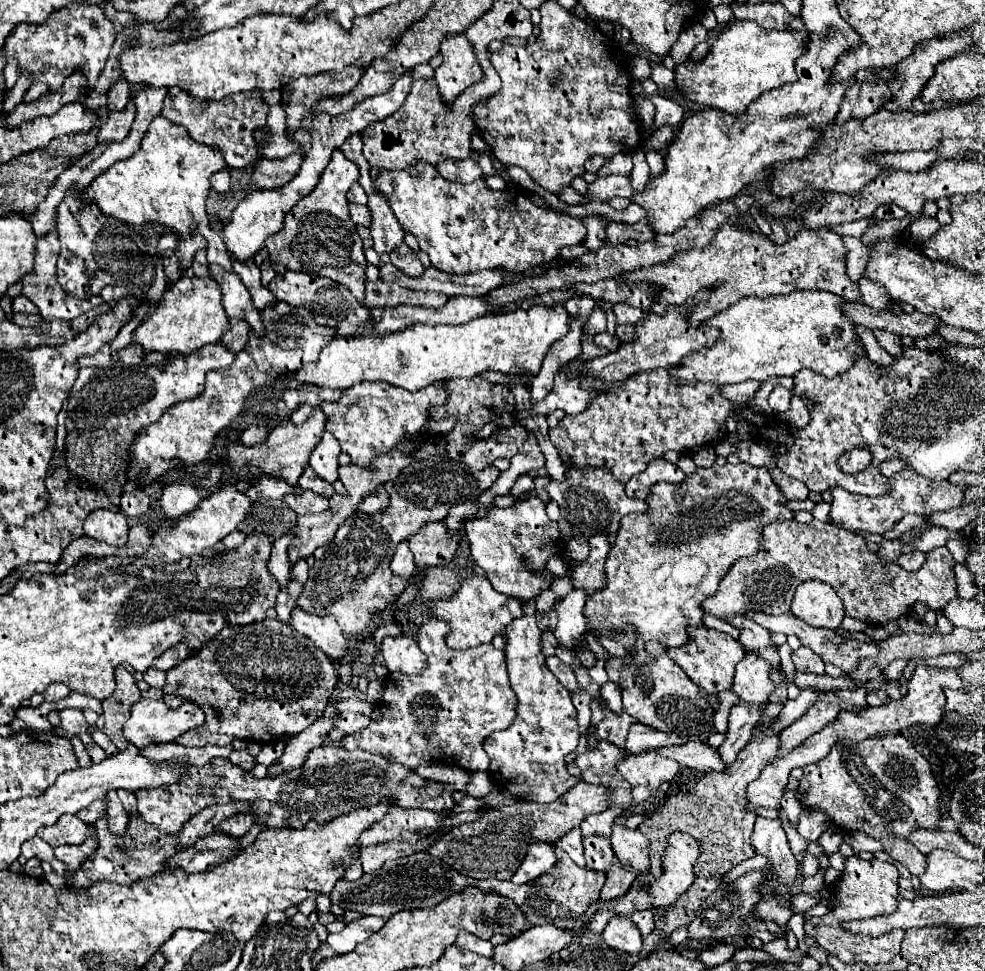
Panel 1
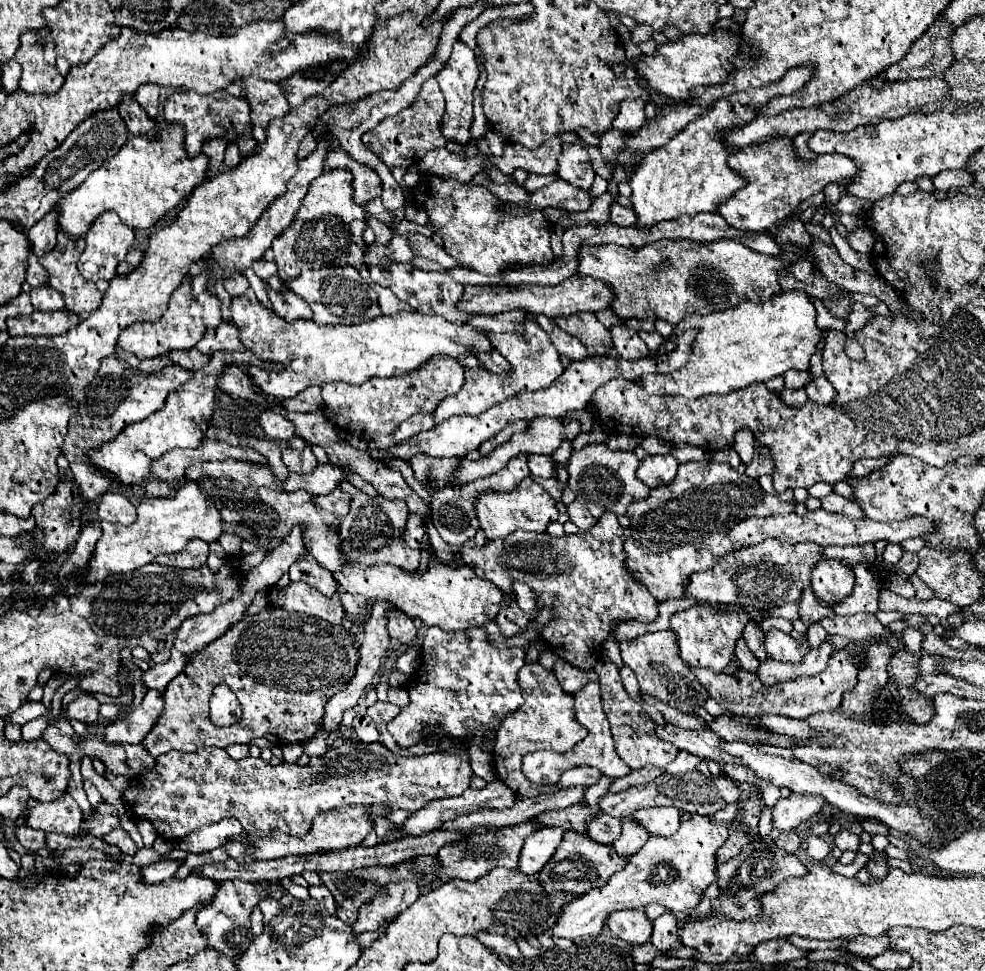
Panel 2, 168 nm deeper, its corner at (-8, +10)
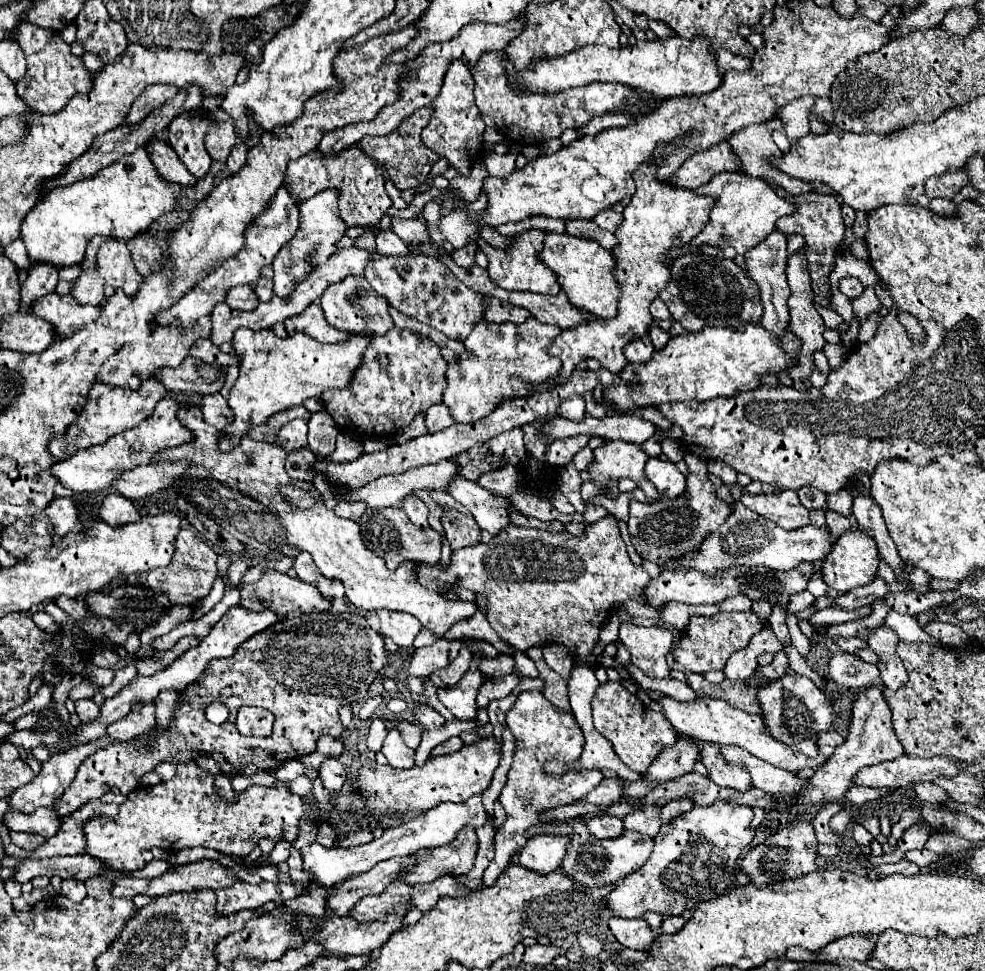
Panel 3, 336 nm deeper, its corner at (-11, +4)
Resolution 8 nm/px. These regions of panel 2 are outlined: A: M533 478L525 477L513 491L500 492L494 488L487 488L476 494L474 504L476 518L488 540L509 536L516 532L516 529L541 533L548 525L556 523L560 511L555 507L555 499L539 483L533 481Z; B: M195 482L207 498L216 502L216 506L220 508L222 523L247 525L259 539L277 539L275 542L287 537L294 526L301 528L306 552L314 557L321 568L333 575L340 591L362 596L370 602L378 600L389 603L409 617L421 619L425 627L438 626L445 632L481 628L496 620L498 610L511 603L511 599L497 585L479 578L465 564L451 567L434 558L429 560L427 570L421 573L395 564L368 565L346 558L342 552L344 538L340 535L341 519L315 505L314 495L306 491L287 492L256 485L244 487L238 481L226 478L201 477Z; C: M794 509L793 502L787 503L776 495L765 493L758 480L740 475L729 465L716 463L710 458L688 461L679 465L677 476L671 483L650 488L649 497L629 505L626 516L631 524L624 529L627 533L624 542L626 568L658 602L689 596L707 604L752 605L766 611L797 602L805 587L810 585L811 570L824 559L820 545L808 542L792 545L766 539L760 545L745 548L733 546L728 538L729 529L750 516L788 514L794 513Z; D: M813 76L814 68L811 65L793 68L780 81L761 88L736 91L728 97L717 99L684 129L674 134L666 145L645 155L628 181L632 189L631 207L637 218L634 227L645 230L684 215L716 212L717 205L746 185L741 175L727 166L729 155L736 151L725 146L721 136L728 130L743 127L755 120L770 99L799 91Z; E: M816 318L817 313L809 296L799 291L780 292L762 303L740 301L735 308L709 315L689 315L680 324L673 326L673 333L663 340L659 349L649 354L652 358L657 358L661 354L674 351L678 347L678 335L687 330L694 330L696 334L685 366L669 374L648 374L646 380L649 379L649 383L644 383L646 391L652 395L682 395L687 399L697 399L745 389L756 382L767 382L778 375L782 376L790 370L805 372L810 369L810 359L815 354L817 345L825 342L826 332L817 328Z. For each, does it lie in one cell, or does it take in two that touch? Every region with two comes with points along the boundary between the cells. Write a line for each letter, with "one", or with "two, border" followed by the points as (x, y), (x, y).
A: one
B: one
C: two, border (742, 547), (726, 553), (710, 568), (695, 571), (684, 585), (686, 595)
D: one
E: one

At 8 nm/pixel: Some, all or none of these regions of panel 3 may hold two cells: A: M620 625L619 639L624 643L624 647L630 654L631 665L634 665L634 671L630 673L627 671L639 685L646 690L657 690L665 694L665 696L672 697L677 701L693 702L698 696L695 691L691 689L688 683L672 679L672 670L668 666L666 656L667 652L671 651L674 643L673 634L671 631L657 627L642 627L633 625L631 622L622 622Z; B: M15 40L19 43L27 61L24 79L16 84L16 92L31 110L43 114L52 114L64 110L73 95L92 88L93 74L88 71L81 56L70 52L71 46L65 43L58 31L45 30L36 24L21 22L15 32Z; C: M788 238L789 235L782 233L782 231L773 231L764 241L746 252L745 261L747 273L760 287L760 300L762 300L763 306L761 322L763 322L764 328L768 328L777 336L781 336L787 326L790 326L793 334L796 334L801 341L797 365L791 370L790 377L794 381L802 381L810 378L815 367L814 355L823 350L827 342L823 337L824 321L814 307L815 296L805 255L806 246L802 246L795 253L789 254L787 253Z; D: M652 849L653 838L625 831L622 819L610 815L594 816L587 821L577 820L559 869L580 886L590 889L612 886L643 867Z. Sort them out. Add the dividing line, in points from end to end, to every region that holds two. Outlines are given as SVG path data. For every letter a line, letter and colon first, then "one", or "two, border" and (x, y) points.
A: two, border (634, 665), (650, 677), (671, 679)
B: one
C: two, border (789, 254), (784, 270), (790, 292), (786, 301), (788, 325)
D: two, border (586, 821), (587, 829), (594, 836), (601, 839), (614, 838), (621, 834), (624, 829)

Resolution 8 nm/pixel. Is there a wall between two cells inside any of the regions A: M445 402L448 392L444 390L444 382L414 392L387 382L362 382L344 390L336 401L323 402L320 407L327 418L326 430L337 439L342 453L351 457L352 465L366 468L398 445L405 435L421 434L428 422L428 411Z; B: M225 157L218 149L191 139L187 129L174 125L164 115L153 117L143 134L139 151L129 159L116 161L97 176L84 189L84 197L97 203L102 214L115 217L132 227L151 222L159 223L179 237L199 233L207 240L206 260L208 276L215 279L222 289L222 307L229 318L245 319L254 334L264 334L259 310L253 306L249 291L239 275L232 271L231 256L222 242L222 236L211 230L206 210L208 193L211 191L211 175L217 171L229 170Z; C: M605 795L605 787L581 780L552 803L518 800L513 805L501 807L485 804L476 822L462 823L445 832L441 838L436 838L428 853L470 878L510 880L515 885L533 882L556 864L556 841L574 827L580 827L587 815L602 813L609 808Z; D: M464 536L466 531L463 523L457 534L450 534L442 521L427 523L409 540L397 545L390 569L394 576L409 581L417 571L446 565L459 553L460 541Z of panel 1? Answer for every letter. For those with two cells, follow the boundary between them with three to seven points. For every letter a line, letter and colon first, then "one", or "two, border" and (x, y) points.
A: one
B: two, border (208, 264), (220, 264), (226, 270), (231, 270)
C: two, border (553, 846), (548, 842), (535, 842), (526, 851), (510, 880)
D: two, border (408, 540), (408, 547), (418, 570)

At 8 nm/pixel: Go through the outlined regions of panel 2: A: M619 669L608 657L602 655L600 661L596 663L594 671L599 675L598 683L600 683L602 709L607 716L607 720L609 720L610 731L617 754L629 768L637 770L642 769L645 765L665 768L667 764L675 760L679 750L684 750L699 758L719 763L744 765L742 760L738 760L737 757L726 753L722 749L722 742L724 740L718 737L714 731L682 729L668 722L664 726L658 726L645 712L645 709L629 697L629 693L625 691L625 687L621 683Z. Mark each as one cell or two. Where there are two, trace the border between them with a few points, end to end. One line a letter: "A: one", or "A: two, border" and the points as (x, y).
A: two, border (658, 726), (655, 729), (656, 734), (662, 740), (667, 740), (680, 749)

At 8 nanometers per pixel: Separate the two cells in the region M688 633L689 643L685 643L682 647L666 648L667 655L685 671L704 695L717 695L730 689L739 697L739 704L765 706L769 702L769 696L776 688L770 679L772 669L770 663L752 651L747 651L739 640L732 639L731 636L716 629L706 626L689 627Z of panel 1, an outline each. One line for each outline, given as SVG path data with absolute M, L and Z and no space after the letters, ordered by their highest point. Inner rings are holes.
M706 626L689 627L688 633L689 643L685 643L682 647L666 648L667 655L685 671L689 679L701 689L704 695L717 695L717 693L730 689L736 666L745 658L746 648L741 646L739 640L732 639L731 636Z
M747 651L736 666L733 684L730 691L739 697L739 704L765 706L769 696L775 690L770 679L772 666L763 658Z

